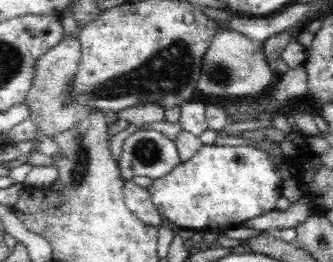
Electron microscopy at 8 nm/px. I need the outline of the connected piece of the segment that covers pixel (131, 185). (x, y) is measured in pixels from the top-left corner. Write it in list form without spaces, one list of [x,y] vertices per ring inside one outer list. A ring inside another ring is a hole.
[[[132,180],[126,181],[123,186],[123,199],[128,210],[146,225],[157,227],[161,224],[160,212],[147,188],[140,187]]]

